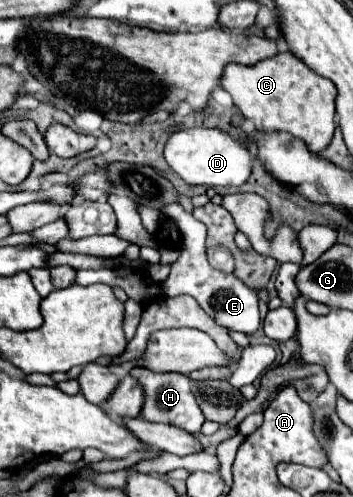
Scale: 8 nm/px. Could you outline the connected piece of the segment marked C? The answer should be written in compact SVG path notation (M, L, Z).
M290 51L262 59L254 65L228 65L222 75L222 87L232 95L240 113L254 119L258 131L286 131L302 139L312 153L320 153L330 145L336 129L336 87L330 79L316 75Z

